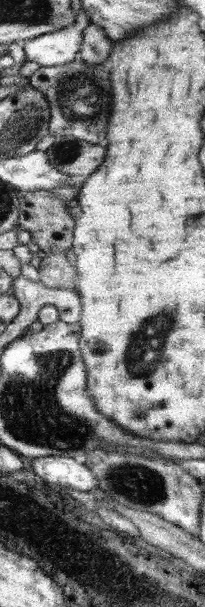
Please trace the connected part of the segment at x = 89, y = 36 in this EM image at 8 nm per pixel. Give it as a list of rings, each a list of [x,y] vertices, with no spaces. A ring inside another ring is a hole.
[[[90,22],[83,30],[83,40],[78,55],[86,65],[103,65],[113,45],[114,43],[103,29]]]

